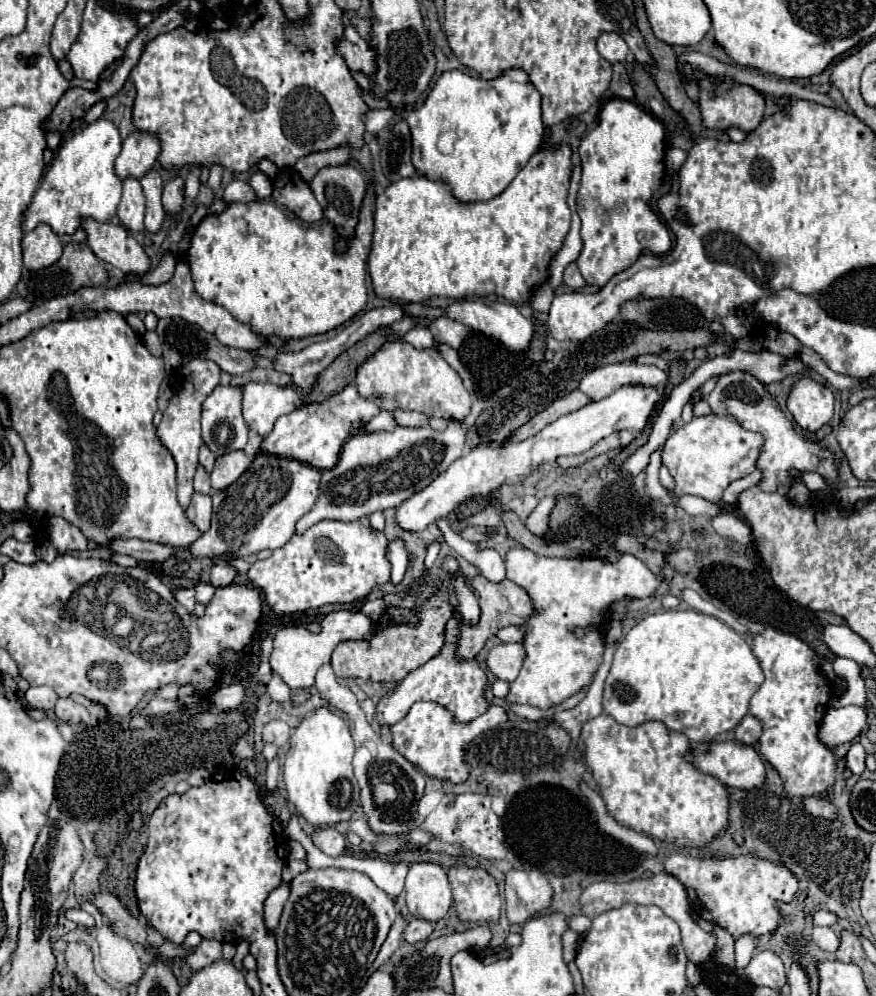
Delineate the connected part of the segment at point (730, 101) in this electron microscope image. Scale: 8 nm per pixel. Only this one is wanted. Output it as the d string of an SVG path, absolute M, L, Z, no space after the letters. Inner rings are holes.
M708 75L706 79L698 81L698 87L700 87L698 105L700 105L702 121L706 127L720 129L720 131L724 131L728 127L738 127L744 133L750 133L760 125L766 101L758 89L754 89L750 85L742 85L742 83L734 81L732 77L722 77L722 75Z

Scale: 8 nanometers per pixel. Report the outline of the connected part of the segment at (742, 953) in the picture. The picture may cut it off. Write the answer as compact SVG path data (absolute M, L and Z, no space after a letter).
M752 933L738 937L738 941L736 941L736 967L738 969L744 969L750 963L752 951L756 949L756 945L758 945L758 937Z

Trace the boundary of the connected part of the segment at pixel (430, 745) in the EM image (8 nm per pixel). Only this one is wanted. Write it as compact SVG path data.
M414 703L410 713L396 725L392 725L392 745L410 763L420 767L426 775L446 779L450 783L462 783L468 779L470 767L464 761L468 743L478 737L478 733L508 721L508 711L502 705L490 705L484 715L462 725L452 719L452 713L434 703Z

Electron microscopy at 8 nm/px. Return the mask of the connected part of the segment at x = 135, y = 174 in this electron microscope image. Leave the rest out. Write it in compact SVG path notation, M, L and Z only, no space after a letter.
M134 131L122 143L122 151L116 157L114 173L122 181L128 179L128 177L142 179L154 167L158 153L160 153L160 145L158 145L158 139L152 133Z

